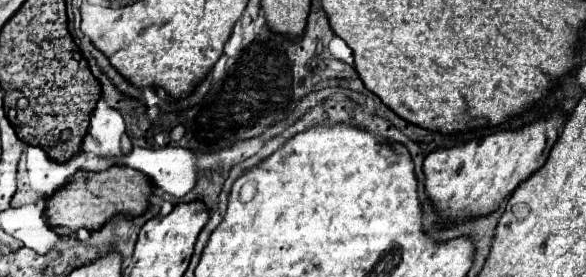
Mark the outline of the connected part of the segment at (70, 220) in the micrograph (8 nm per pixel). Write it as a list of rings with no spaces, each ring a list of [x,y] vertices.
[[[114,165],[102,173],[78,171],[68,187],[64,187],[64,191],[58,191],[58,195],[52,195],[52,199],[48,199],[46,217],[58,235],[74,235],[78,229],[98,231],[116,215],[124,215],[126,219],[140,217],[148,209],[150,195],[152,181],[148,175],[130,167]]]

